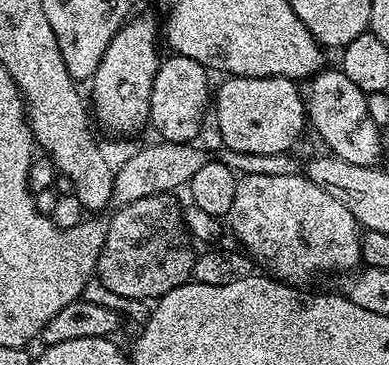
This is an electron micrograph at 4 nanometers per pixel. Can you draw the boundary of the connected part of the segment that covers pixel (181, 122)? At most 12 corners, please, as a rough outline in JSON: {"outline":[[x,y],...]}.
{"outline":[[170,54],[152,82],[149,127],[167,144],[197,141],[211,73]]}

